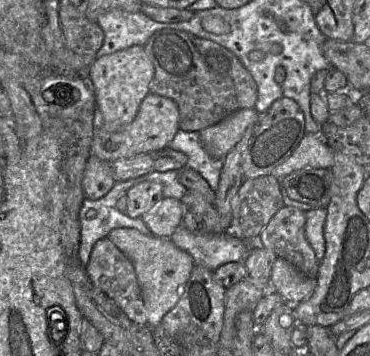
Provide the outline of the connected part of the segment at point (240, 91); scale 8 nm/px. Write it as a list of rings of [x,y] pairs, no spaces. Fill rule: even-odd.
[[[163,28],[150,36],[144,49],[154,66],[154,77],[150,83],[149,93],[170,98],[177,104],[181,130],[199,132],[217,124],[237,110],[254,108],[257,85],[253,77],[234,53],[218,43],[183,30]]]

